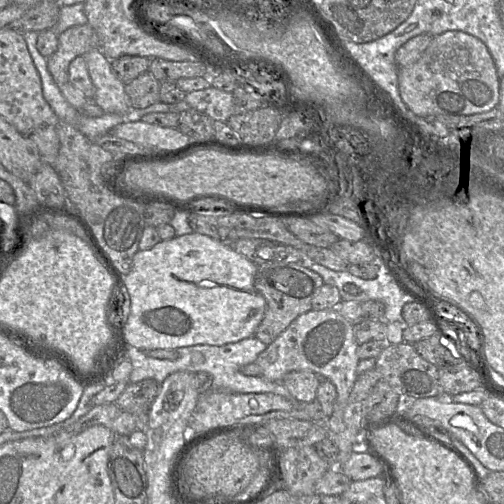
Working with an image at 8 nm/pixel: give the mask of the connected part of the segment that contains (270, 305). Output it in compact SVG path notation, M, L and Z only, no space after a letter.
M296 263L257 266L255 287L266 300L266 311L254 335L263 343L269 345L294 319L312 310L312 298L324 284L324 280L311 268Z

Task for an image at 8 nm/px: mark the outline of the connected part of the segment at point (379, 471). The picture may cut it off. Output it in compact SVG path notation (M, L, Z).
M356 444L354 451L341 465L341 472L352 481L359 481L375 477L387 479L390 469L385 463L377 460L371 450L359 450Z

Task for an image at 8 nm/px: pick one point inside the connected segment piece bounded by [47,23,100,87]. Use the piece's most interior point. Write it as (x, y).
(78, 40)

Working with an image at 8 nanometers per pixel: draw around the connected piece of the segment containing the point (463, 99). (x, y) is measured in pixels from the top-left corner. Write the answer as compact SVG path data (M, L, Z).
M462 31L434 36L416 62L399 67L398 89L403 103L419 117L478 114L497 107L500 100L500 78L487 46Z

